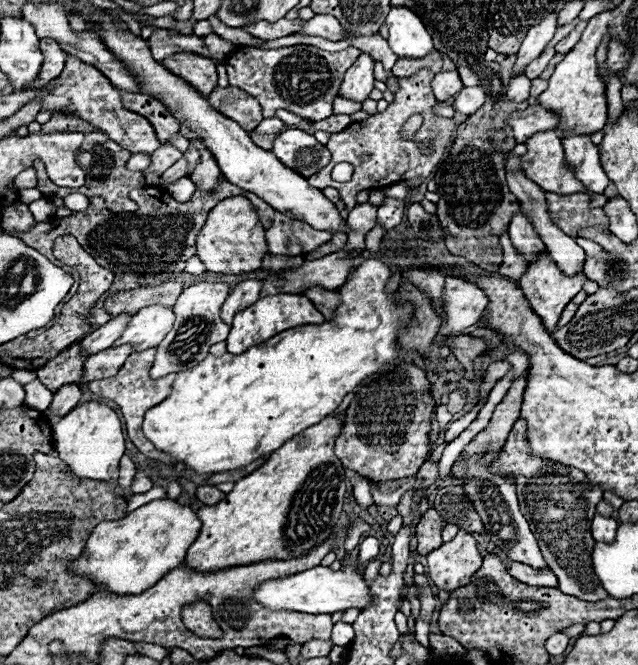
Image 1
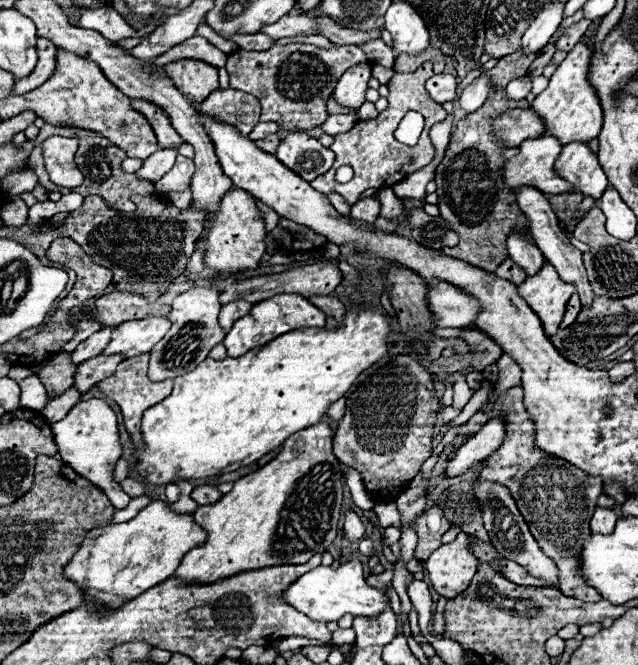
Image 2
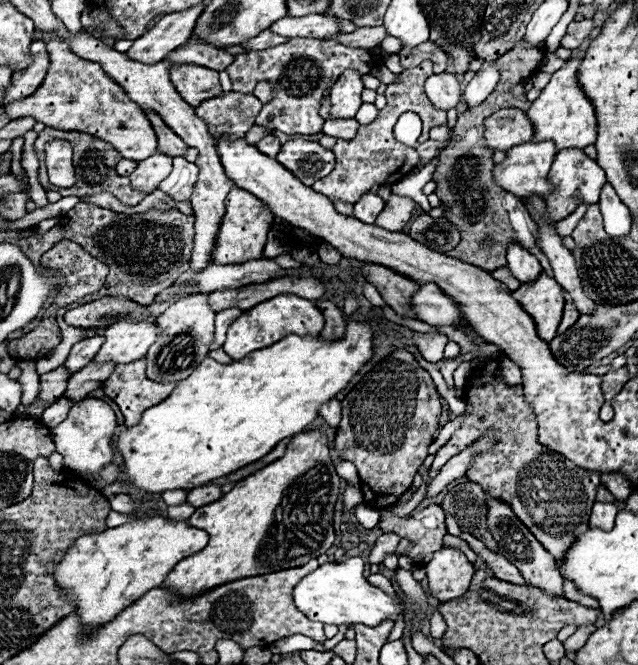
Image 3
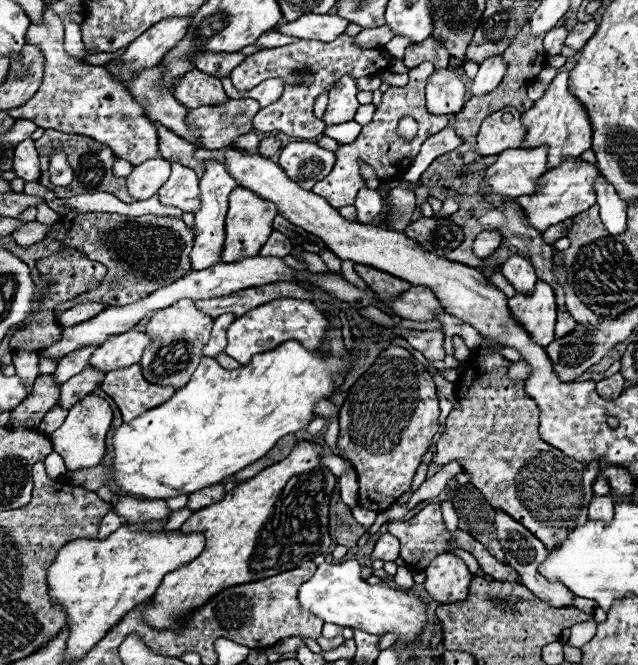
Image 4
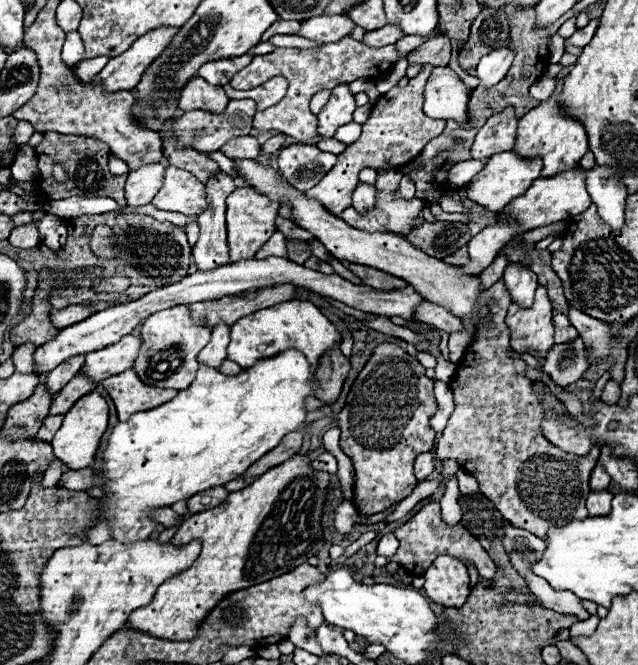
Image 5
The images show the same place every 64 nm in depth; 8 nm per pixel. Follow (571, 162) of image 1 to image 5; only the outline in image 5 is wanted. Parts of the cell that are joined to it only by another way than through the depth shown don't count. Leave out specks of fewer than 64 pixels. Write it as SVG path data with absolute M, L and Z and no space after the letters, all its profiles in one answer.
M578 168L578 170L568 170L566 174L558 174L554 178L538 178L524 194L520 194L518 198L508 202L498 212L494 226L486 226L468 242L470 262L464 264L464 268L462 268L464 274L480 276L494 262L494 258L502 250L502 246L506 242L510 242L516 234L532 230L532 228L540 228L540 226L548 226L558 220L568 220L568 218L584 212L592 204L588 192L586 192L586 186L584 186L584 174L586 174L586 170Z

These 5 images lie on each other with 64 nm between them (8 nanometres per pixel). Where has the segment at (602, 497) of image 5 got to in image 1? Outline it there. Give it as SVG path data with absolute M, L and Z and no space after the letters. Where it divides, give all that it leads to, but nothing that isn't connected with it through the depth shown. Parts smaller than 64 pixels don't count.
M596 514L594 520L592 520L592 536L596 540L602 540L602 542L614 542L614 536L616 536L616 528L618 528L618 520L614 518L608 518L608 516L602 516L602 514Z

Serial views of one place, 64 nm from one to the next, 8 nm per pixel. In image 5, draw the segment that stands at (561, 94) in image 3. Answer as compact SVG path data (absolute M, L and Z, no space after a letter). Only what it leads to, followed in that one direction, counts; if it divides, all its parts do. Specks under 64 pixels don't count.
M558 80L558 86L556 86L552 98L548 98L538 108L530 110L528 114L524 114L520 118L516 144L512 148L512 152L518 154L520 158L538 158L540 156L542 158L542 174L540 174L542 178L552 178L556 174L570 170L588 152L588 138L586 138L584 126L580 122L564 116L560 110L560 104L556 100L556 96L560 94L560 86L562 86L562 80Z

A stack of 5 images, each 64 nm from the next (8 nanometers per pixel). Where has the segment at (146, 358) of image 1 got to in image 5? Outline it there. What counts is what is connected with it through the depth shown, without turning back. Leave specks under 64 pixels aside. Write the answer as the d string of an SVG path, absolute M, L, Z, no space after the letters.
M126 370L102 382L106 392L110 392L112 402L116 404L116 412L120 420L128 420L134 412L156 408L168 400L172 400L178 390L174 388L152 388L144 386L134 370Z

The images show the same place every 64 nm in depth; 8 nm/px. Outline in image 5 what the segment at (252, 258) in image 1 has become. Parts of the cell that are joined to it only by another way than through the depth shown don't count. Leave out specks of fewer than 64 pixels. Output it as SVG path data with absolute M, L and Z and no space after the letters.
M236 188L226 198L226 226L228 226L228 244L230 244L230 258L232 262L240 258L254 258L254 254L268 242L268 238L276 232L276 218L278 218L278 200L270 200L268 196L260 194L254 188Z

